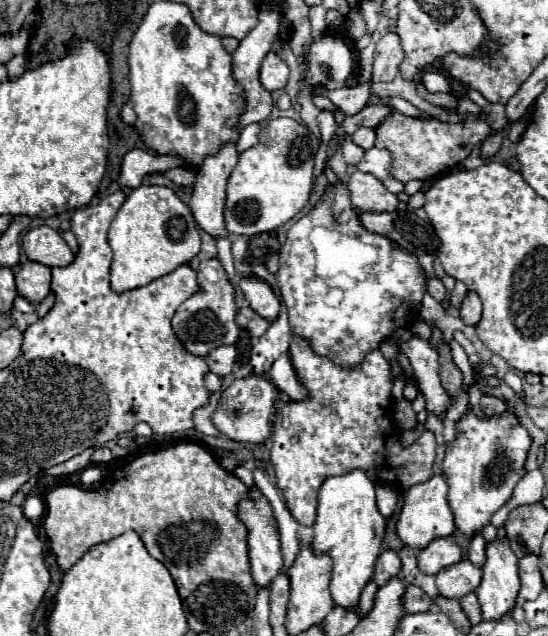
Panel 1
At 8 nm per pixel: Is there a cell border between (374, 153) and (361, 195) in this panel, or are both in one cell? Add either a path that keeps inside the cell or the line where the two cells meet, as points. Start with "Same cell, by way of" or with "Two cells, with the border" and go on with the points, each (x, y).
Two cells, with the border (357, 170), (371, 173), (382, 181), (384, 187), (387, 187), (394, 195), (397, 195)

